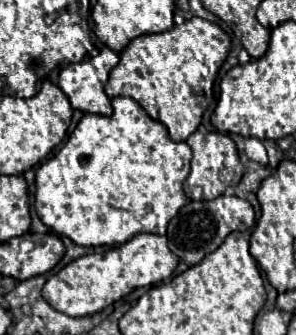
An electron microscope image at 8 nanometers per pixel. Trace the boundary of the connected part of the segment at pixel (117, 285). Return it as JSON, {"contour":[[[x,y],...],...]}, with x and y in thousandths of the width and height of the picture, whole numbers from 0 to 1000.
{"contour":[[[470,696],[389,743],[253,773],[152,845],[145,887],[179,922],[233,946],[314,940],[368,916],[375,899],[402,899],[416,881],[443,875],[463,857],[524,851],[571,833],[598,785],[605,773],[571,749],[557,707],[517,696]]]}

